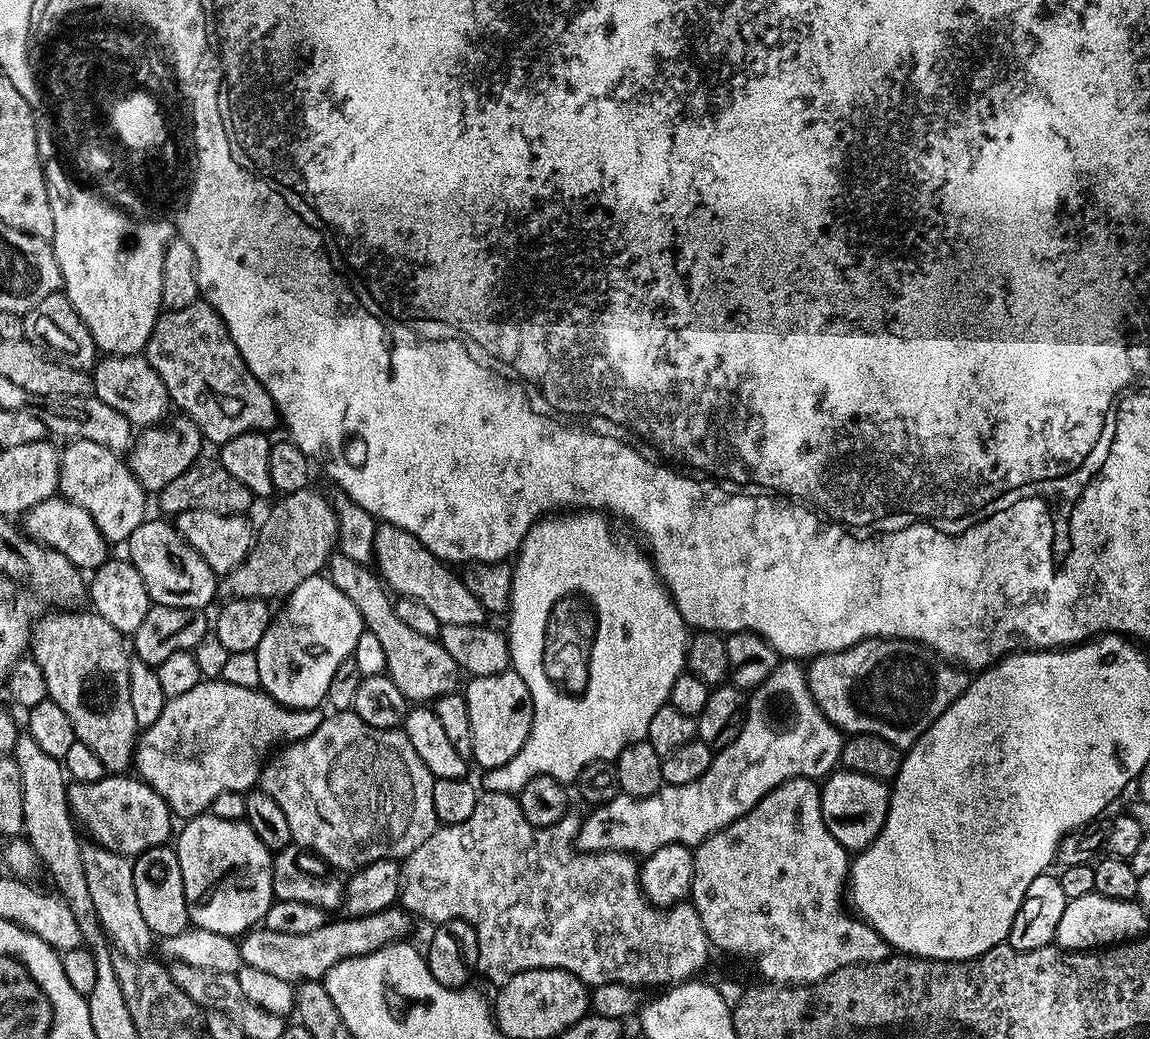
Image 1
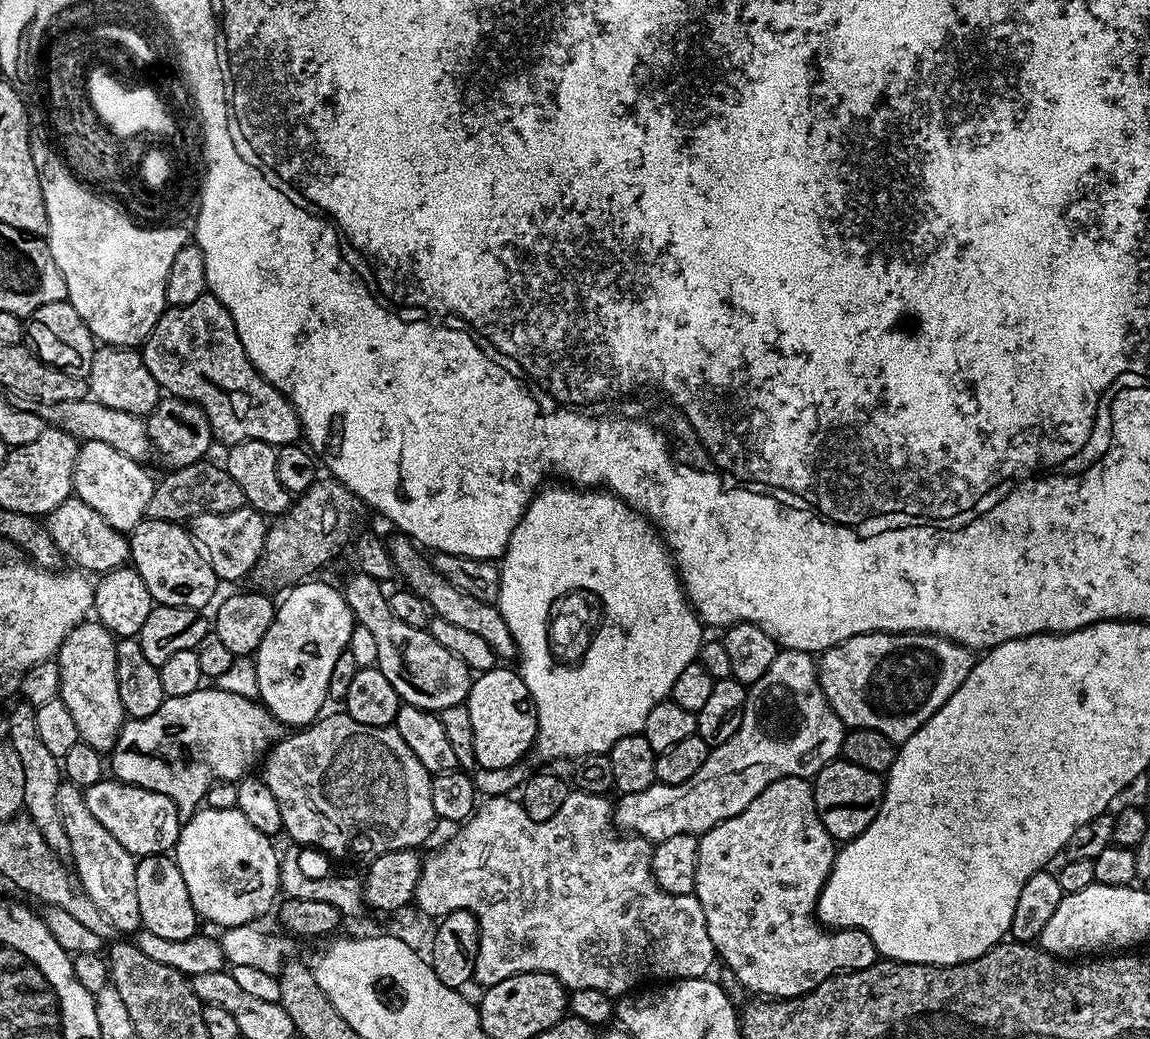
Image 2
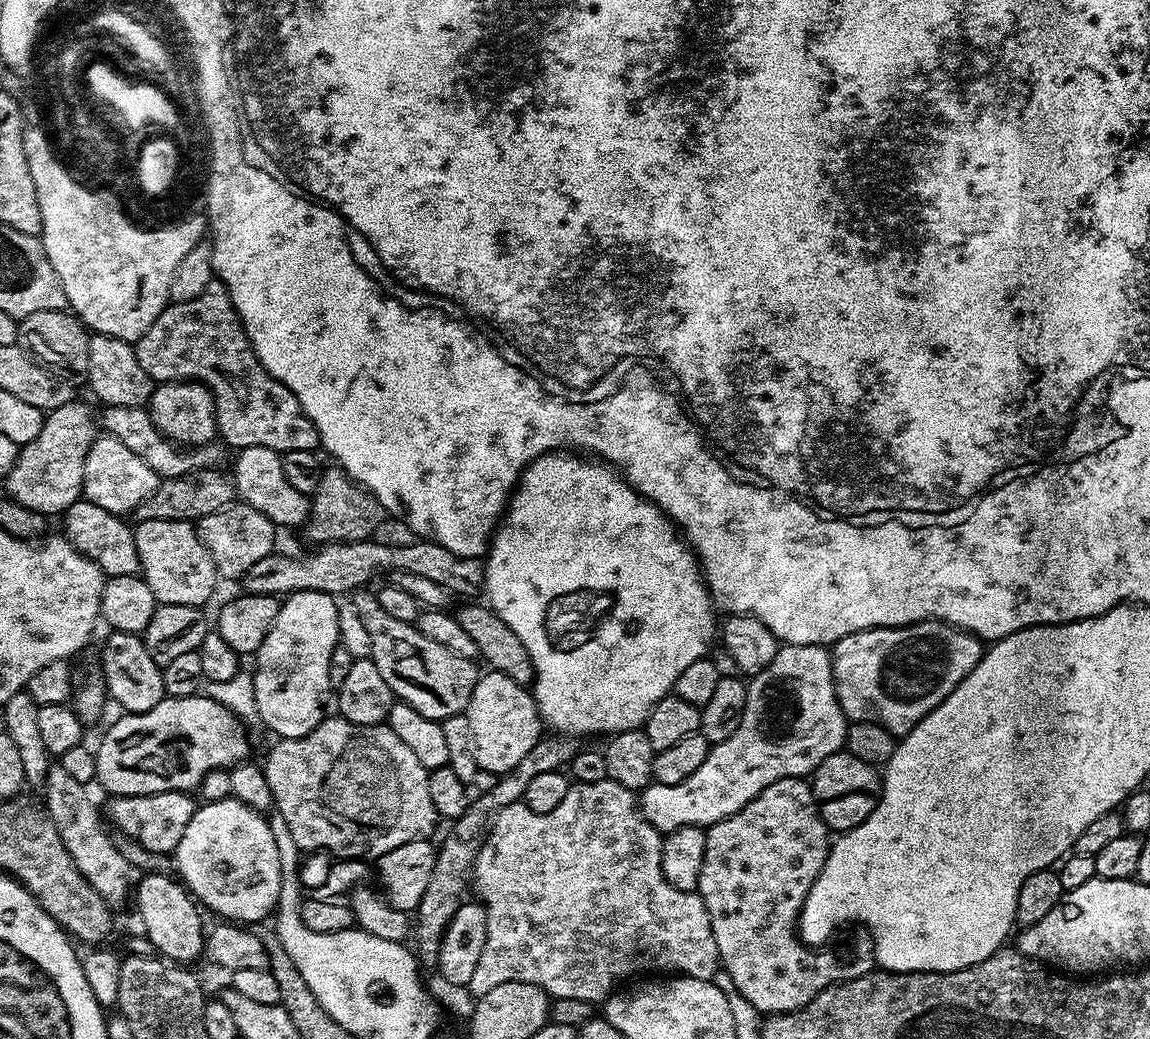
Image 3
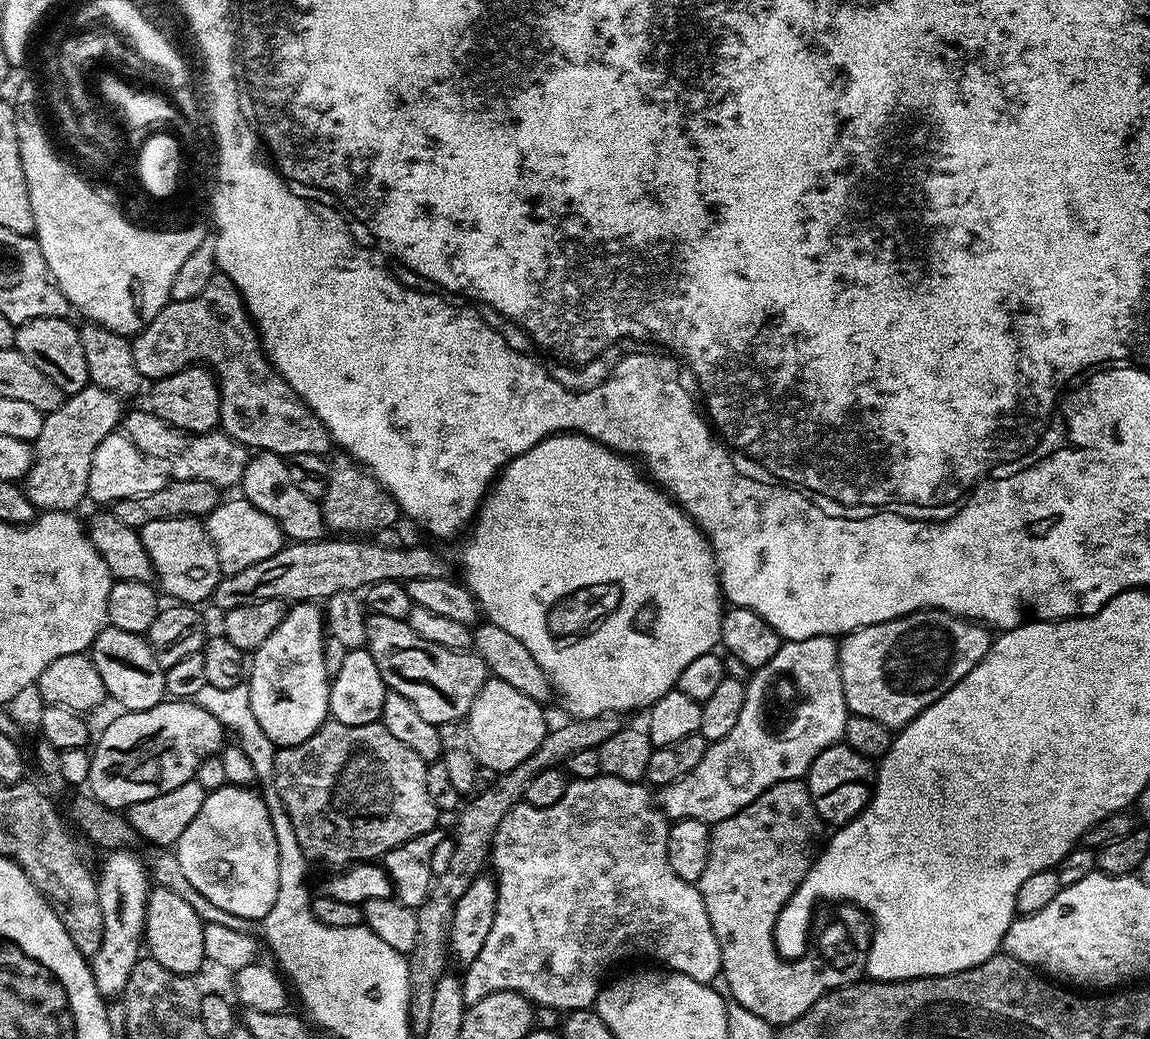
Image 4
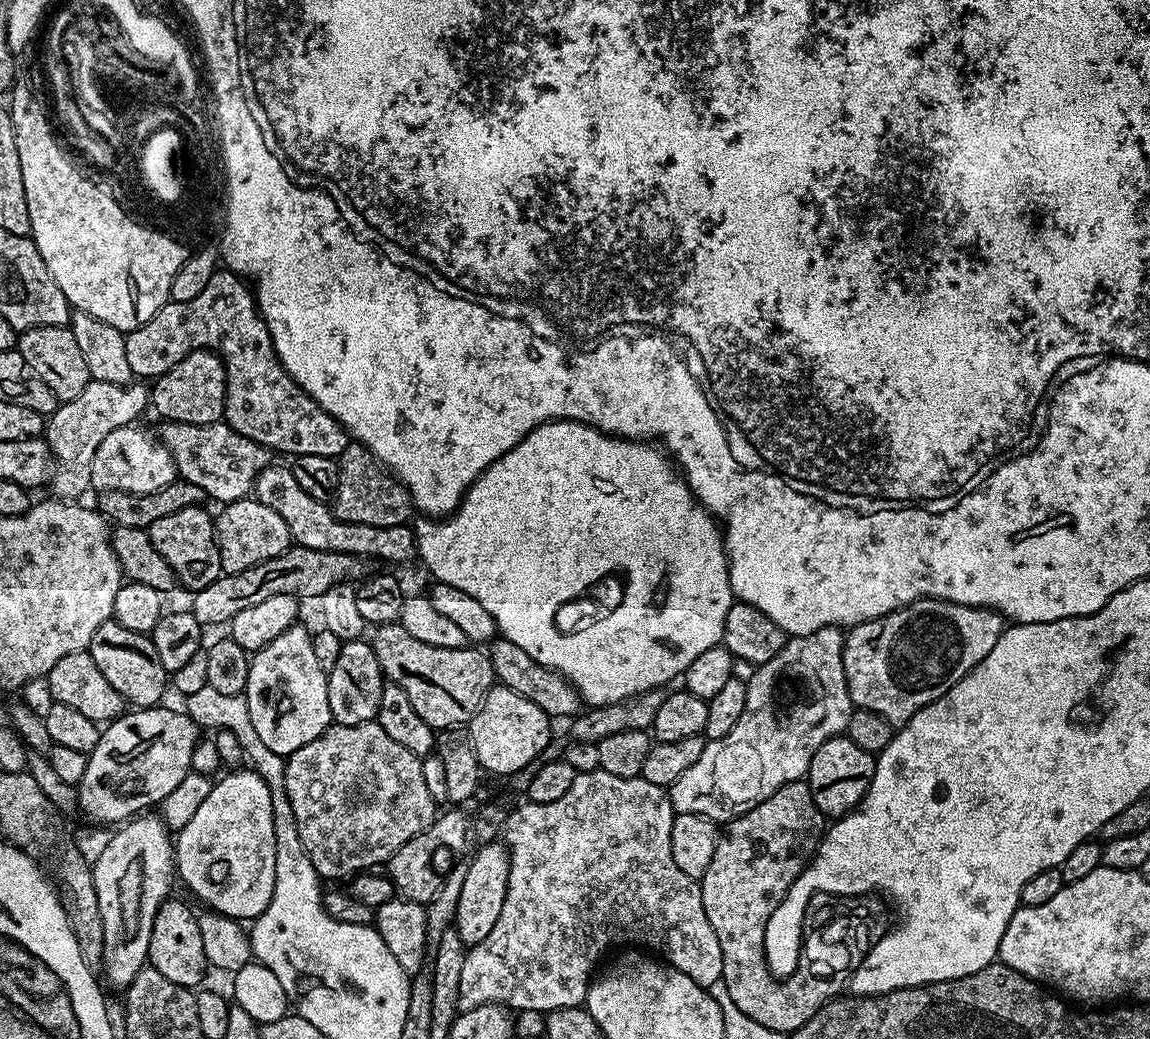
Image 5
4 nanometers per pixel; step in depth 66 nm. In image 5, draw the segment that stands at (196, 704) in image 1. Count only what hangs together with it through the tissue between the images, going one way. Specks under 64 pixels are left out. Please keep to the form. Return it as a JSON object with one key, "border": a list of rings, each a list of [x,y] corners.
{"border":[[[153,706],[125,711],[101,731],[98,746],[94,746],[94,750],[87,753],[86,774],[78,785],[81,813],[85,812],[90,819],[97,820],[100,824],[119,825],[151,809],[148,808],[151,804],[152,807],[161,804],[166,794],[170,794],[174,786],[178,786],[178,782],[182,782],[182,778],[188,776],[192,767],[194,746],[196,741],[201,739],[202,729],[183,711],[175,712],[172,708],[164,707]]]}

